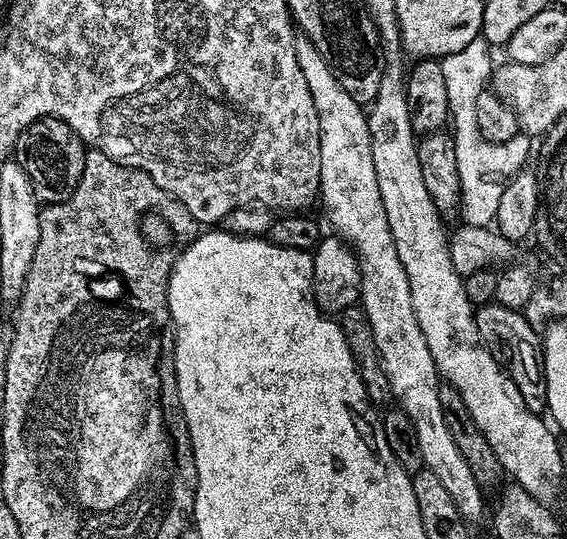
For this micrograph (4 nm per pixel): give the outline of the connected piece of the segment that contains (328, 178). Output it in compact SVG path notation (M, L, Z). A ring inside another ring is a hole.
M305 38L295 39L296 46L296 62L300 62L300 74L304 74L304 82L308 82L308 94L312 94L312 102L316 106L316 118L320 122L320 204L326 207L326 220L331 224L333 235L337 236L344 244L349 244L354 249L354 256L358 259L360 266L360 278L362 279L362 291L360 293L360 307L363 313L367 316L368 322L371 324L372 336L375 338L376 350L379 354L379 362L382 363L384 374L387 375L388 383L392 388L394 395L393 403L401 408L404 414L408 414L408 418L412 422L412 426L416 430L416 442L420 442L420 458L425 468L432 470L432 474L436 474L436 478L443 486L448 489L448 494L452 494L452 502L456 502L456 510L460 510L463 520L473 522L478 520L482 515L487 515L488 504L486 508L486 500L482 497L484 492L483 485L476 482L476 478L472 478L472 466L468 466L468 462L464 462L464 454L460 454L460 450L456 447L456 442L452 439L452 434L448 431L448 425L444 422L444 410L440 410L440 377L438 367L432 358L432 350L428 350L428 342L424 342L424 334L420 334L420 322L416 322L416 310L412 310L412 290L408 290L408 274L404 274L404 266L400 262L400 254L396 254L396 242L392 242L392 230L388 230L388 218L384 214L384 206L380 198L380 182L376 182L376 165L372 163L372 138L368 130L368 112L363 105L356 102L356 98L352 98L352 94L348 94L348 90L344 90L344 86L340 86L340 82L336 82L336 74L328 66L328 62L324 62L324 58L320 54L320 50L316 50L311 40Z

